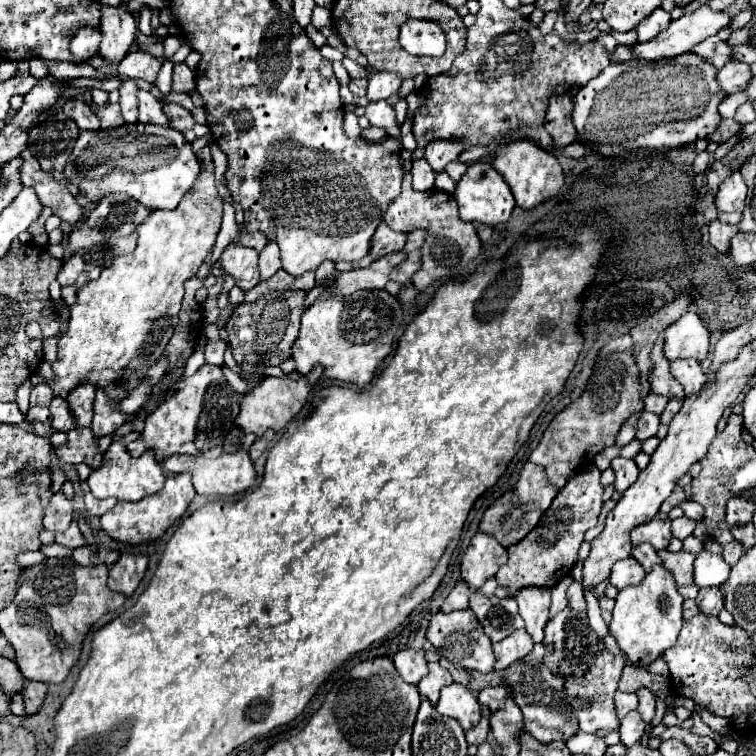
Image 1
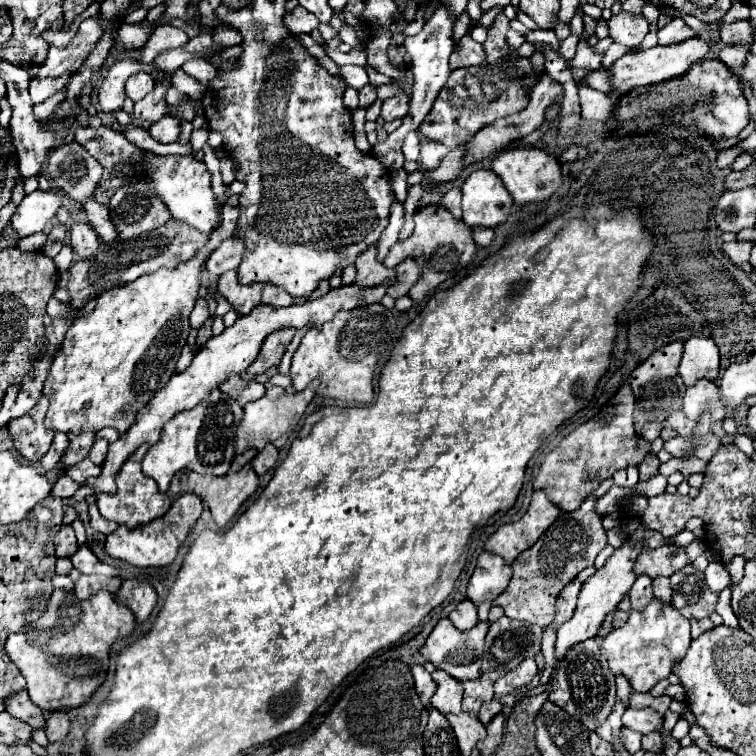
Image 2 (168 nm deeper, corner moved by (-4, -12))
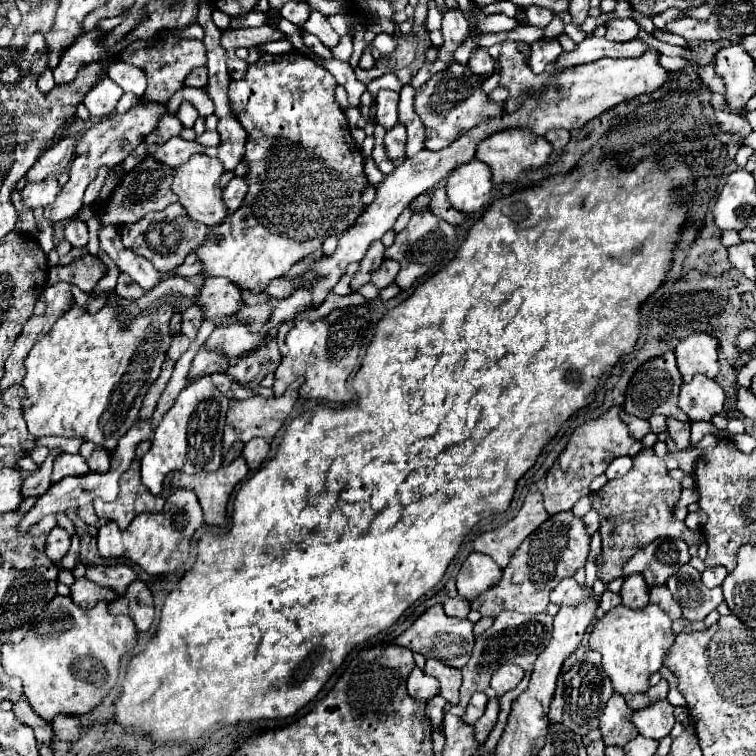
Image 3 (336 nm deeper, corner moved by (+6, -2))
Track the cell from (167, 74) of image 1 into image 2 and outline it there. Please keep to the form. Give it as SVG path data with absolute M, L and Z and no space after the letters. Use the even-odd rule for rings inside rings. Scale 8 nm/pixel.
M176 70L172 74L172 84L174 84L176 90L188 94L194 100L202 98L202 92L206 92L206 86L202 86L198 80L194 80L192 76L188 76L184 70Z

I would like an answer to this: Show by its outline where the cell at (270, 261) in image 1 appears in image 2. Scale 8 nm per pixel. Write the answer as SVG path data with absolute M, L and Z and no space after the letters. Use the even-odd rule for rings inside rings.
M266 284L264 292L262 292L262 302L270 304L270 306L292 306L294 298L288 296L284 290L280 290L272 284Z

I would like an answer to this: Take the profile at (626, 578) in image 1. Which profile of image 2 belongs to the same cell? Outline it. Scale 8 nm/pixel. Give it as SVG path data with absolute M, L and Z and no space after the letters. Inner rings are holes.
M638 576L636 582L634 582L634 586L630 588L628 596L630 596L630 602L632 602L634 610L644 610L654 600L652 580L648 576Z

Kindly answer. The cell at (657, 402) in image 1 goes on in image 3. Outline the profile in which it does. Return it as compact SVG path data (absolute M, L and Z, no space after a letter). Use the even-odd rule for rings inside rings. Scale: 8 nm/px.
M624 414L624 420L626 420L628 428L630 428L630 434L632 434L636 440L642 440L642 438L650 432L650 424L648 424L646 420L642 420L642 418L634 418L634 416L626 416L626 414Z

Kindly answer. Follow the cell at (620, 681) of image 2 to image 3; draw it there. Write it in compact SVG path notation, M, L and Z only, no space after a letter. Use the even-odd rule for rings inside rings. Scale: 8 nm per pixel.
M614 694L608 700L600 716L600 732L606 746L624 746L632 738L636 738L638 730L630 722L630 714L632 710L626 706L622 694Z

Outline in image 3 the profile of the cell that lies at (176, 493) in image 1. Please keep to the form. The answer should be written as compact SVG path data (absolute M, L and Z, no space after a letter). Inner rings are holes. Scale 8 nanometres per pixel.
M178 488L168 498L160 512L138 514L126 530L120 530L116 522L106 522L98 530L98 550L104 558L128 558L142 566L148 574L160 576L176 572L190 554L190 542L196 528L204 522L198 498L192 490Z

